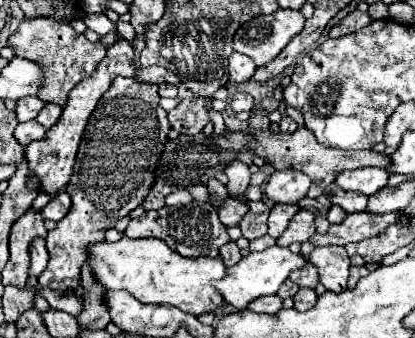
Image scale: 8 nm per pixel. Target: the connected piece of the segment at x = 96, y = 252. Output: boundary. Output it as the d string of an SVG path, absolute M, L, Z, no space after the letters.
M123 236L117 242L101 242L89 248L91 268L97 272L99 282L109 290L125 290L145 304L169 304L195 316L215 312L225 306L223 296L213 288L213 280L225 276L225 264L217 258L185 258L171 250L159 238L131 240Z

